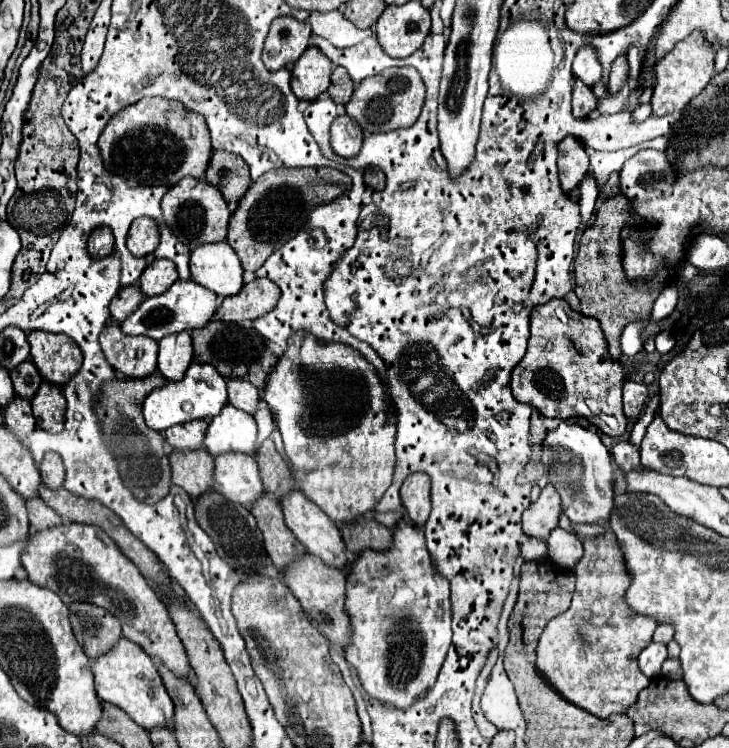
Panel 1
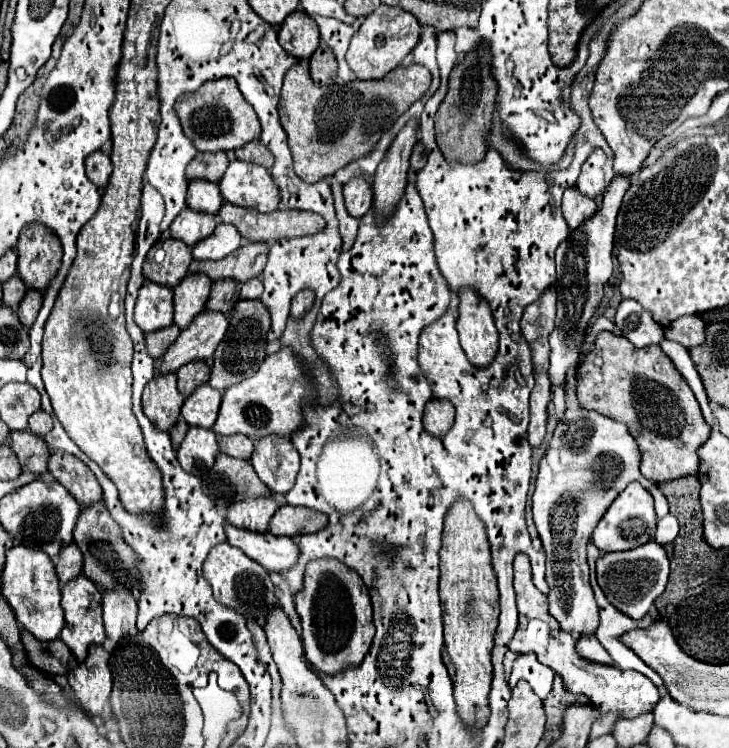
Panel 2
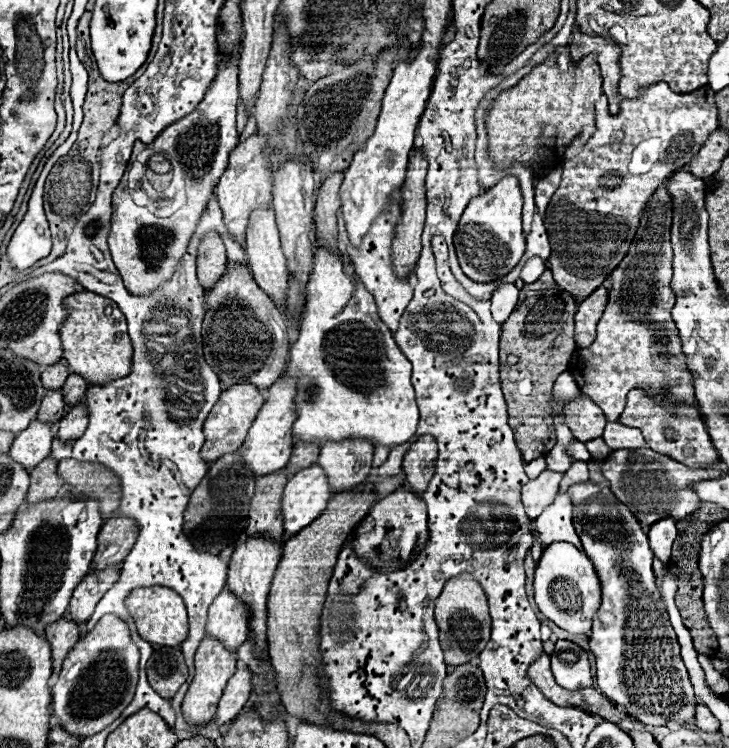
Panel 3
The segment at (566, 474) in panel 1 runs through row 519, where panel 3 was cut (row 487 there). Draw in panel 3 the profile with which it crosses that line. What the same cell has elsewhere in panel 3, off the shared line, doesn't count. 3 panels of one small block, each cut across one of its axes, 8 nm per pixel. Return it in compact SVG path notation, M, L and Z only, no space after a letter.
M588 480L570 486L568 494L572 498L572 524L582 540L584 552L594 562L602 584L602 606L594 614L594 626L590 634L590 650L596 656L598 688L614 704L624 706L630 716L646 726L666 726L668 722L692 724L696 720L696 694L684 668L680 644L668 620L666 606L660 602L660 592L652 572L654 554L648 546L648 536L644 534L636 516L610 492L610 488Z

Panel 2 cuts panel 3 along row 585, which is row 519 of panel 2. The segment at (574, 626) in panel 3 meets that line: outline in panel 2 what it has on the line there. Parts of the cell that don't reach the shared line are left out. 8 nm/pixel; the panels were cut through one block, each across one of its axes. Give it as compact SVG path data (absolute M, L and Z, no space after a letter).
M580 408L566 410L540 460L532 512L546 552L550 614L576 638L594 634L598 626L598 606L588 580L586 544L608 506L632 480L638 480L642 486L652 488L657 518L664 518L669 513L664 494L660 494L658 488L640 474L638 466L632 466L632 462L640 464L640 452L636 452L636 442L628 434L628 428L608 416Z

